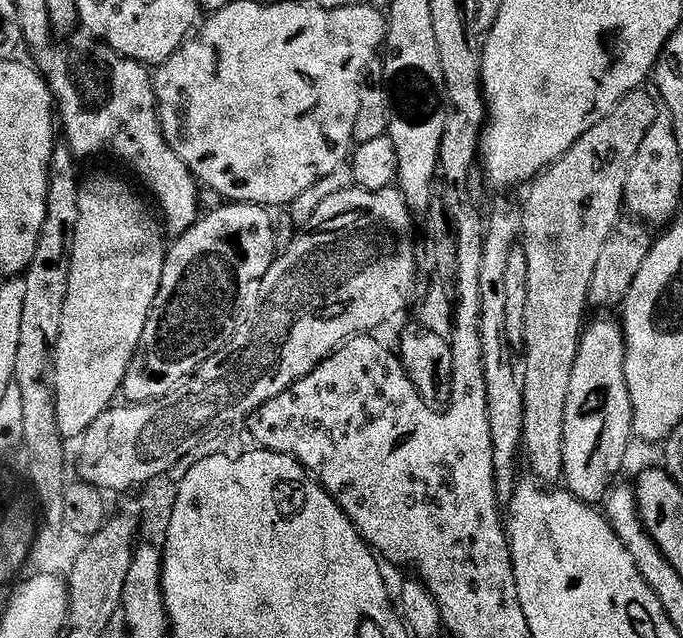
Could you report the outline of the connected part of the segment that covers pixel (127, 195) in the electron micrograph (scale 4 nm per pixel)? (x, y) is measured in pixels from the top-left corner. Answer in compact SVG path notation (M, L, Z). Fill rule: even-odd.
M92 176L89 180L87 177L81 183L80 197L78 198L78 226L74 226L74 242L70 258L70 282L66 290L66 302L62 306L62 330L58 334L58 342L56 343L56 409L58 410L58 430L65 438L83 437L84 431L92 425L94 418L98 418L98 414L113 407L115 400L112 399L121 395L126 370L142 342L142 334L146 330L146 322L148 321L148 312L152 308L154 298L158 294L158 286L162 282L162 270L166 255L165 229L162 227L157 213L155 211L152 213L148 209L149 201L145 200L126 181L119 180L116 176Z

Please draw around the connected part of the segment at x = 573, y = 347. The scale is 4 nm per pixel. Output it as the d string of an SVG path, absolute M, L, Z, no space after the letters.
M637 90L630 94L626 94L626 98L622 98L622 102L618 102L618 106L612 111L612 113L606 118L602 118L602 122L598 122L598 126L586 130L586 134L582 134L582 138L578 138L578 142L574 142L574 146L570 146L570 150L566 150L566 154L561 160L551 164L550 167L544 169L535 180L531 181L530 187L527 189L527 191L529 190L528 197L526 197L525 200L522 200L522 211L524 217L522 243L525 248L527 269L529 271L529 282L526 287L525 336L522 345L522 352L524 352L522 381L525 398L524 440L522 452L525 457L528 455L528 462L532 466L532 472L537 476L533 477L535 477L537 481L543 482L548 486L559 485L564 474L564 455L562 454L562 446L564 445L564 435L566 434L566 398L570 394L570 374L572 373L572 367L574 366L574 358L578 358L578 350L580 349L580 334L586 327L584 308L587 309L589 307L588 295L590 294L590 278L594 278L594 265L598 263L598 258L602 255L602 246L606 246L606 238L610 238L610 230L620 221L620 219L622 219L622 209L625 207L624 187L626 186L628 171L634 162L634 158L638 154L638 146L642 146L642 138L646 134L646 130L650 130L650 126L654 126L654 122L658 115L657 97L653 95L651 91L649 92L650 93L648 93L648 90Z

